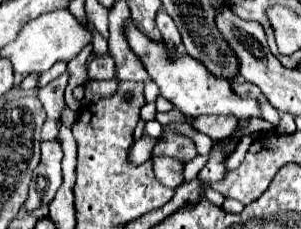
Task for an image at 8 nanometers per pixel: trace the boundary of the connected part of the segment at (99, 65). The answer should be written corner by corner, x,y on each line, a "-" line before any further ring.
95,57
87,63
87,75
89,79
113,79
115,77
115,65
111,57

